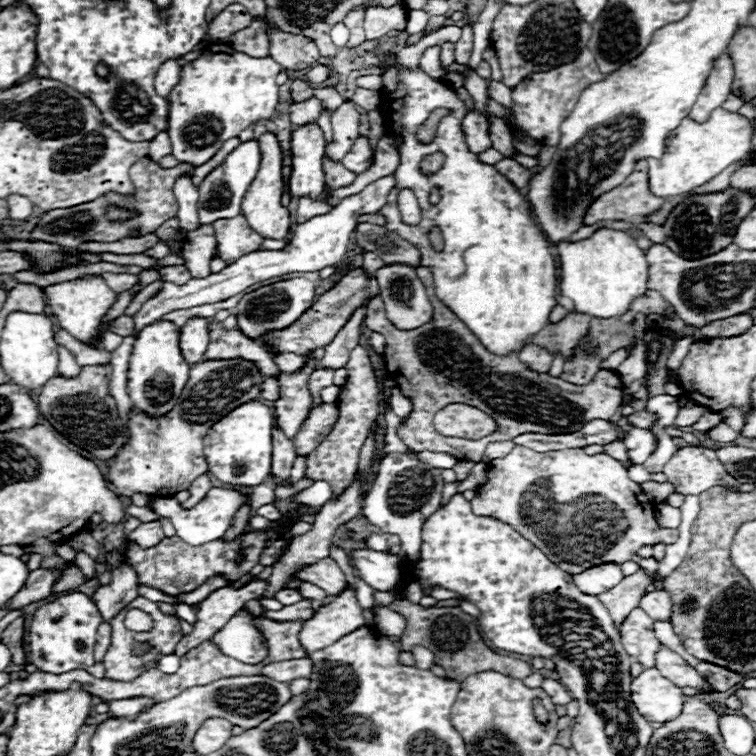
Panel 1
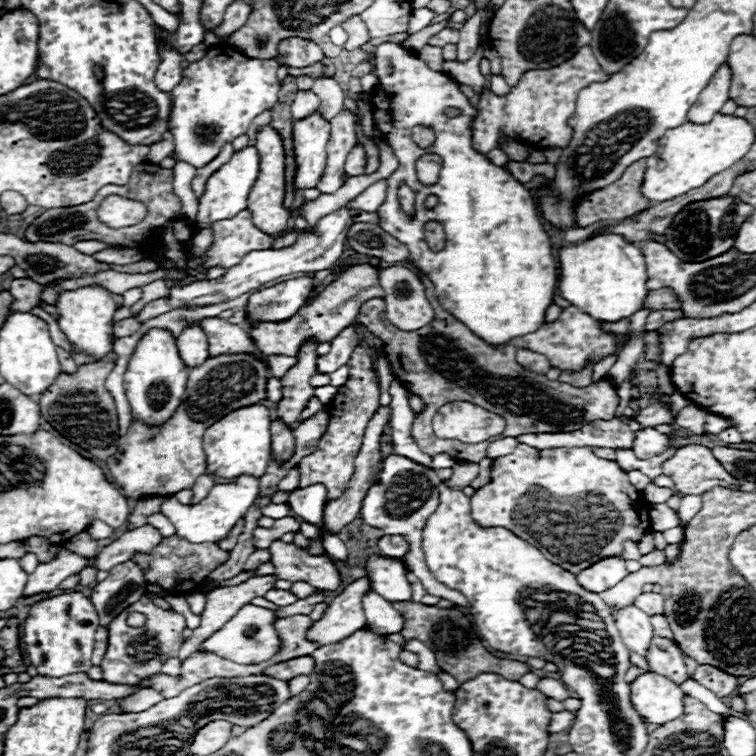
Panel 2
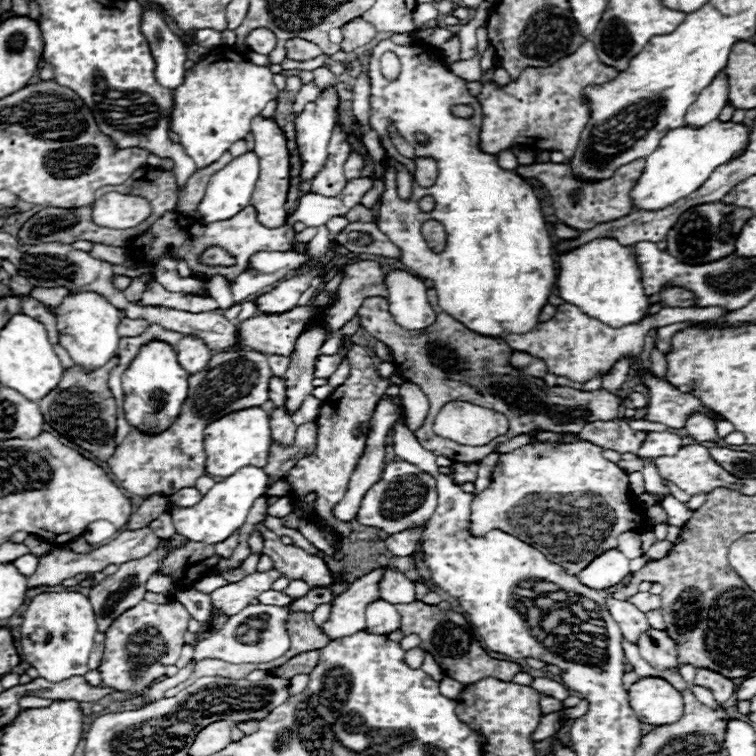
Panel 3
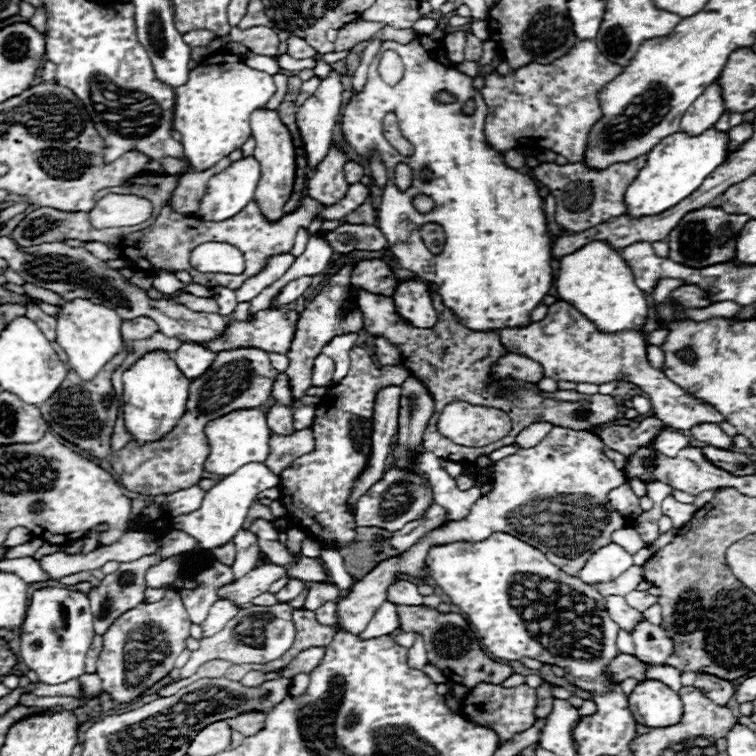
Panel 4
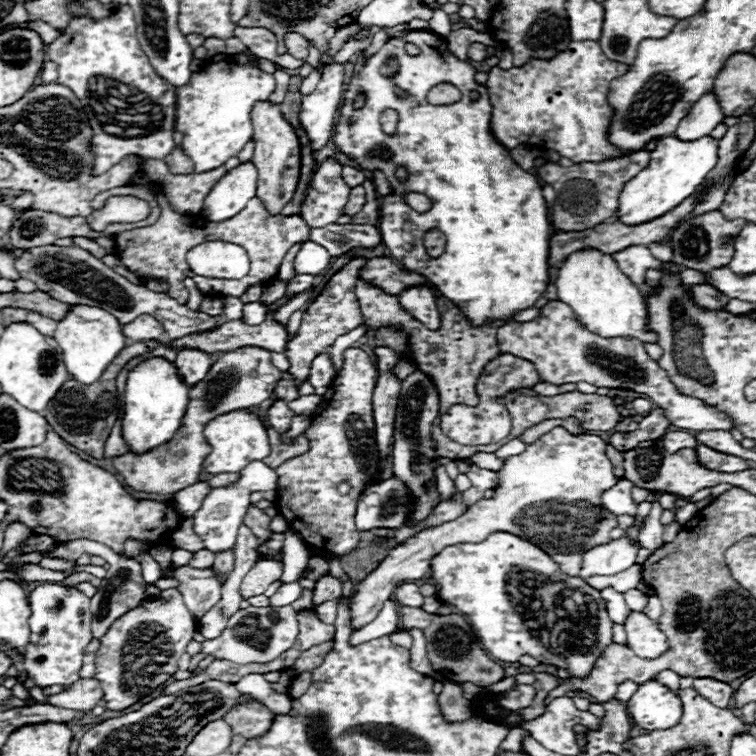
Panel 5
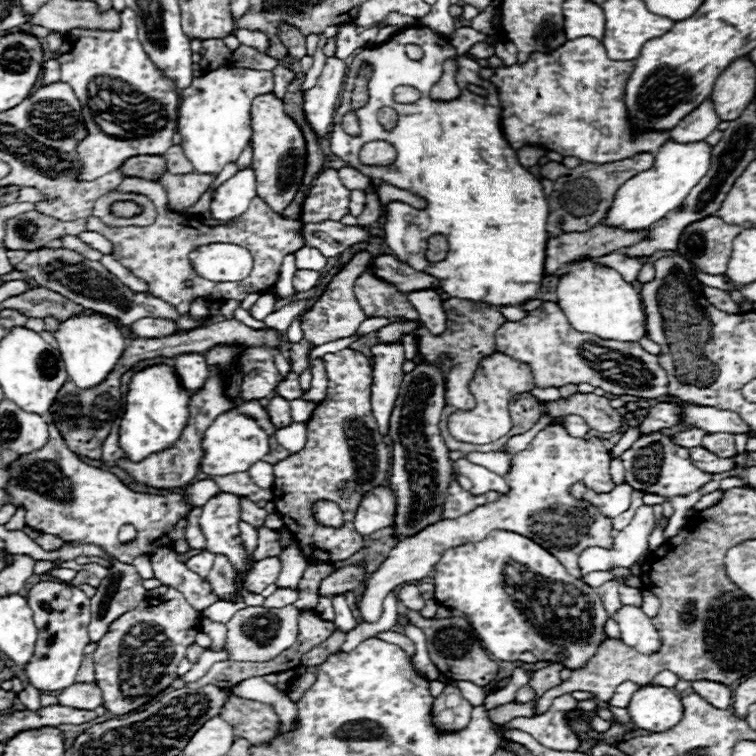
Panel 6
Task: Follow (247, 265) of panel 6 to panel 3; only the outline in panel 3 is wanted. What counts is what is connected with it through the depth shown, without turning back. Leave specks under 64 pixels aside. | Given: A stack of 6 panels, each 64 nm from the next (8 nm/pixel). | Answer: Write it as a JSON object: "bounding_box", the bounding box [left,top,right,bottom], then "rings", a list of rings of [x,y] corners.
{"bounding_box":[199,247,236,266],"rings":[[[210,247],[202,252],[199,261],[209,266],[234,266],[236,258],[219,247]]]}

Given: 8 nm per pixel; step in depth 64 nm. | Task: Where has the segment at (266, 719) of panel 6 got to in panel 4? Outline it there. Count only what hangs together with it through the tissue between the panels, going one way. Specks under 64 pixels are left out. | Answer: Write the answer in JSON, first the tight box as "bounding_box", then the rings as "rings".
{"bounding_box":[226,712,266,736],"rings":[[[244,712],[244,714],[238,714],[234,718],[228,718],[226,722],[230,724],[232,730],[236,730],[244,736],[254,736],[264,728],[266,714],[262,714],[262,712]]]}

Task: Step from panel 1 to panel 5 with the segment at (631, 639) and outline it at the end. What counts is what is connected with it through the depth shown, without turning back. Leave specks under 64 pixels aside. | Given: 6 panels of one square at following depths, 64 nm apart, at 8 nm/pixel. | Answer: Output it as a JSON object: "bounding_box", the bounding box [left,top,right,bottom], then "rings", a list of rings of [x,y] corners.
{"bounding_box":[600,586,630,624],"rings":[[[608,586],[608,588],[600,590],[600,594],[602,594],[604,602],[606,602],[606,610],[608,610],[610,620],[612,620],[612,622],[622,624],[622,622],[624,622],[624,618],[628,616],[628,612],[630,612],[630,608],[624,604],[622,594],[620,594],[620,592],[616,592],[612,586]]]}

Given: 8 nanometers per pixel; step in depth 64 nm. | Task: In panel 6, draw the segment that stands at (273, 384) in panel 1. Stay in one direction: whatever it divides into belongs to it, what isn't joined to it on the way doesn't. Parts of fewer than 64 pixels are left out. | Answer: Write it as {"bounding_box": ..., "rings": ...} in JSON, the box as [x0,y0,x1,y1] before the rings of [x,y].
{"bounding_box":[276,372,304,400],"rings":[[[290,372],[290,374],[288,374],[288,376],[278,384],[276,394],[282,396],[282,398],[286,398],[286,400],[300,398],[304,392],[302,392],[302,388],[300,388],[300,384],[298,384],[298,374]]]}

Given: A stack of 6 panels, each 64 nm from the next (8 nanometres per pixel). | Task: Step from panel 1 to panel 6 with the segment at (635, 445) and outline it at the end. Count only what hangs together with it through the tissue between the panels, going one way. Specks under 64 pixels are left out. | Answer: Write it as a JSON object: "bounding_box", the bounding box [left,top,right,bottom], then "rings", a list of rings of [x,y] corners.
{"bounding_box":[674,428,710,448],"rings":[[[688,428],[686,432],[680,432],[674,436],[674,442],[684,446],[684,448],[696,448],[696,446],[702,446],[702,440],[704,436],[710,434],[706,430],[700,430],[700,428]]]}

